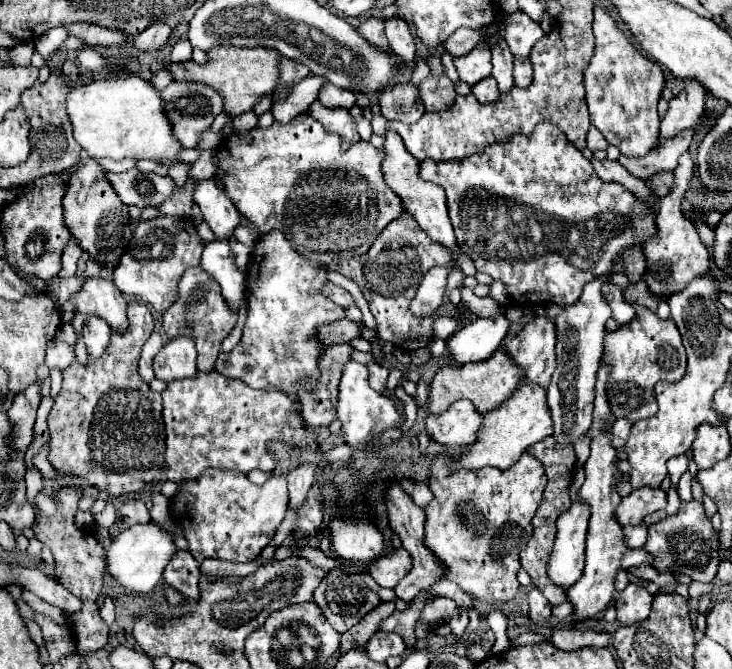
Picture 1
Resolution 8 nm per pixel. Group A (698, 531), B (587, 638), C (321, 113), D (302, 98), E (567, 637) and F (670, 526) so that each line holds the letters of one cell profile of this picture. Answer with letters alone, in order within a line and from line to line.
A F
B E
C
D

